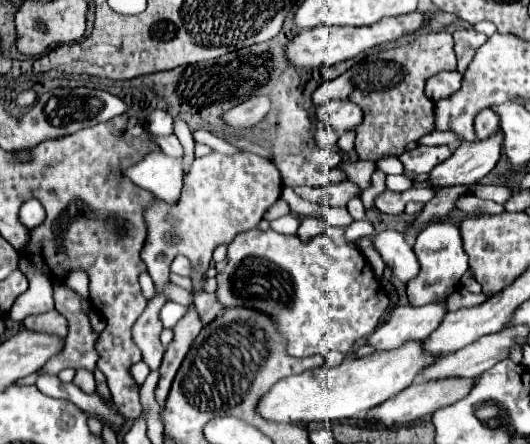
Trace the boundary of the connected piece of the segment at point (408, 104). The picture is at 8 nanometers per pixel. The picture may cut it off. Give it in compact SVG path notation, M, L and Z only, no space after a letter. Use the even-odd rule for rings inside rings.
M448 31L424 33L406 45L386 51L374 51L360 63L350 67L344 75L320 85L312 101L326 105L328 101L354 101L364 111L364 123L356 129L358 159L378 161L384 157L398 157L404 145L418 141L434 131L434 105L424 95L424 83L434 73L454 71L456 55Z

